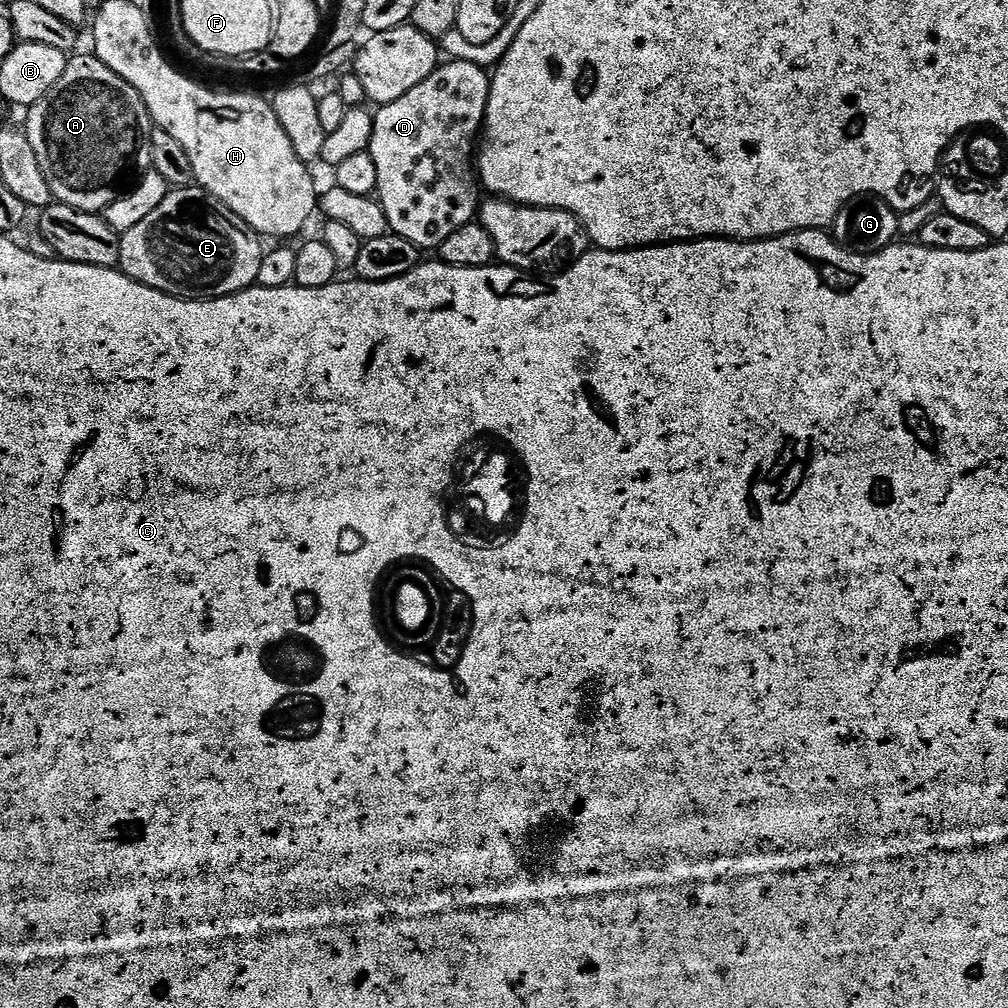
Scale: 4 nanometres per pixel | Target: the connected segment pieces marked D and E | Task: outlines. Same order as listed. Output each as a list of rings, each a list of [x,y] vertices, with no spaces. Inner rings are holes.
[[[470,58],[452,60],[449,64],[441,63],[434,70],[434,74],[430,74],[430,78],[426,78],[426,82],[418,82],[418,86],[414,86],[414,90],[410,90],[407,94],[402,94],[402,98],[398,98],[398,102],[390,102],[375,109],[374,155],[378,166],[378,199],[388,218],[391,235],[406,238],[406,242],[414,242],[414,246],[418,246],[421,250],[439,249],[440,244],[446,242],[446,238],[450,238],[450,234],[454,234],[454,230],[462,230],[462,226],[471,224],[477,219],[478,209],[482,203],[482,195],[480,196],[482,188],[478,183],[478,168],[474,163],[474,157],[478,152],[478,141],[481,139],[484,128],[484,115],[488,112],[488,95],[492,89],[489,73],[484,72],[487,71]]]
[[[180,186],[169,191],[158,210],[121,235],[119,267],[132,280],[172,296],[183,296],[186,300],[212,300],[215,296],[229,296],[257,283],[265,254],[260,243],[261,237],[238,218],[230,206],[199,186]]]

